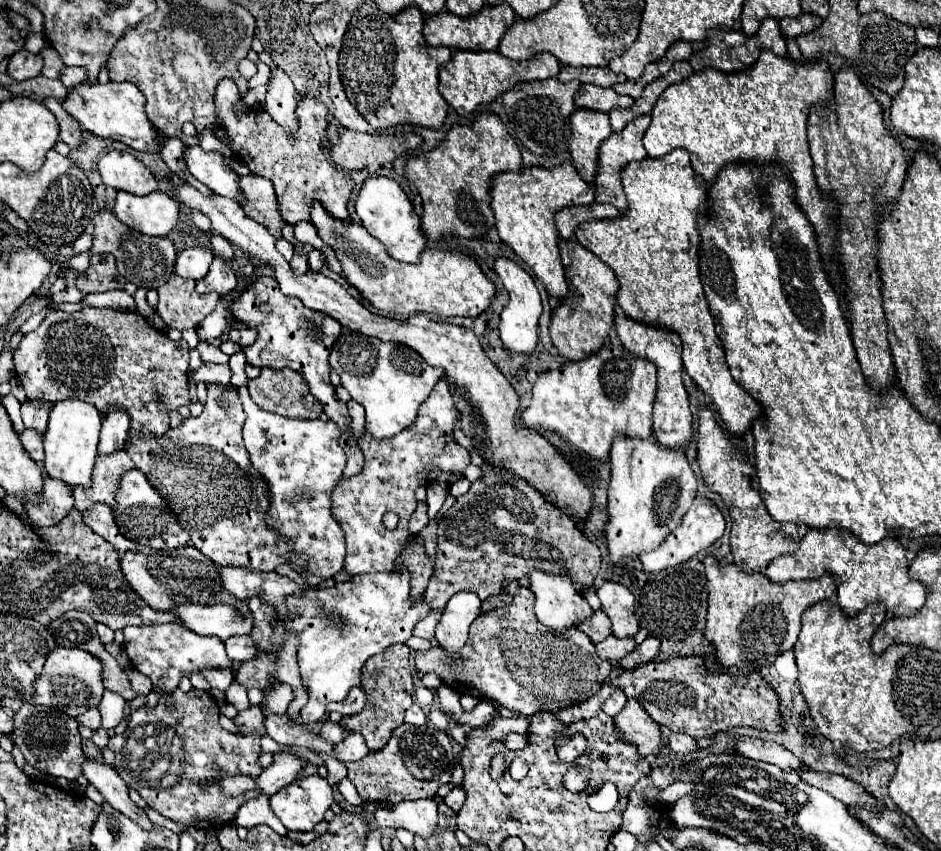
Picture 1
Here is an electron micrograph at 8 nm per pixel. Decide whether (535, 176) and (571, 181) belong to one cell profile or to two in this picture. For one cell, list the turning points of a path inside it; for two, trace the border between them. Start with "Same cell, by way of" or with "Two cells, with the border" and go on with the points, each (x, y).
Same cell, by way of (571, 182)

